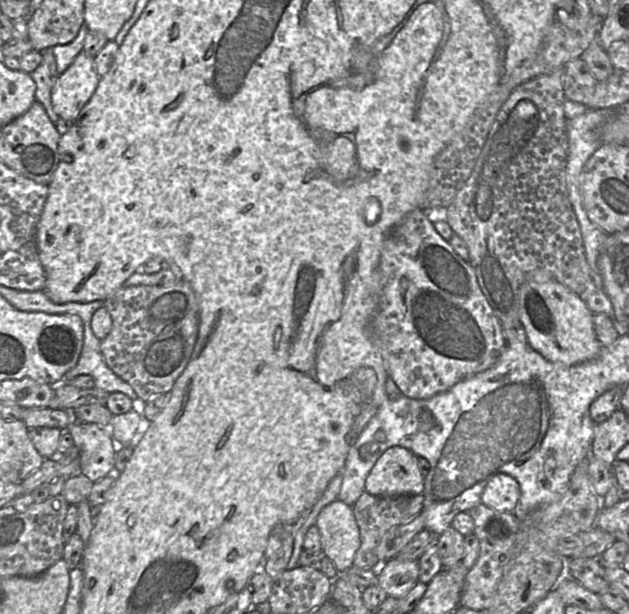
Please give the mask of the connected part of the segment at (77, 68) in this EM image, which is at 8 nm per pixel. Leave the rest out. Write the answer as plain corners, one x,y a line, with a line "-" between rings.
82,50
70,66
54,80
51,90
54,112
62,119
75,121
95,92
99,81
94,57

